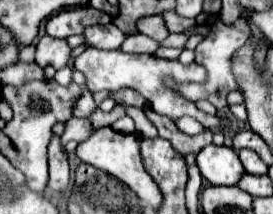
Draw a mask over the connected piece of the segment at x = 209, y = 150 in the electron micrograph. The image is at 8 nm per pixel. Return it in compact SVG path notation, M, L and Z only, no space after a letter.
M207 145L197 155L197 167L211 185L237 185L245 169L239 155L231 147Z

